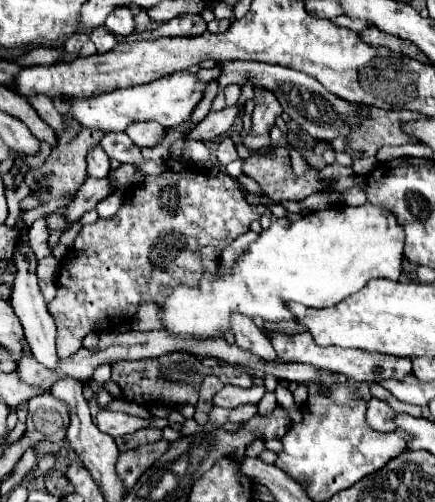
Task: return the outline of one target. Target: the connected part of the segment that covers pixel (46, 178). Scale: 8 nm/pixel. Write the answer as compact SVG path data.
M65 115L65 119L67 131L63 135L57 135L57 145L53 147L45 165L41 169L27 171L23 177L23 181L31 189L31 195L35 195L41 201L41 205L49 203L51 199L75 199L77 191L87 181L87 153L89 149L99 145L99 139L105 135L103 131L87 131L85 127L79 127L79 123L75 123L69 115Z

